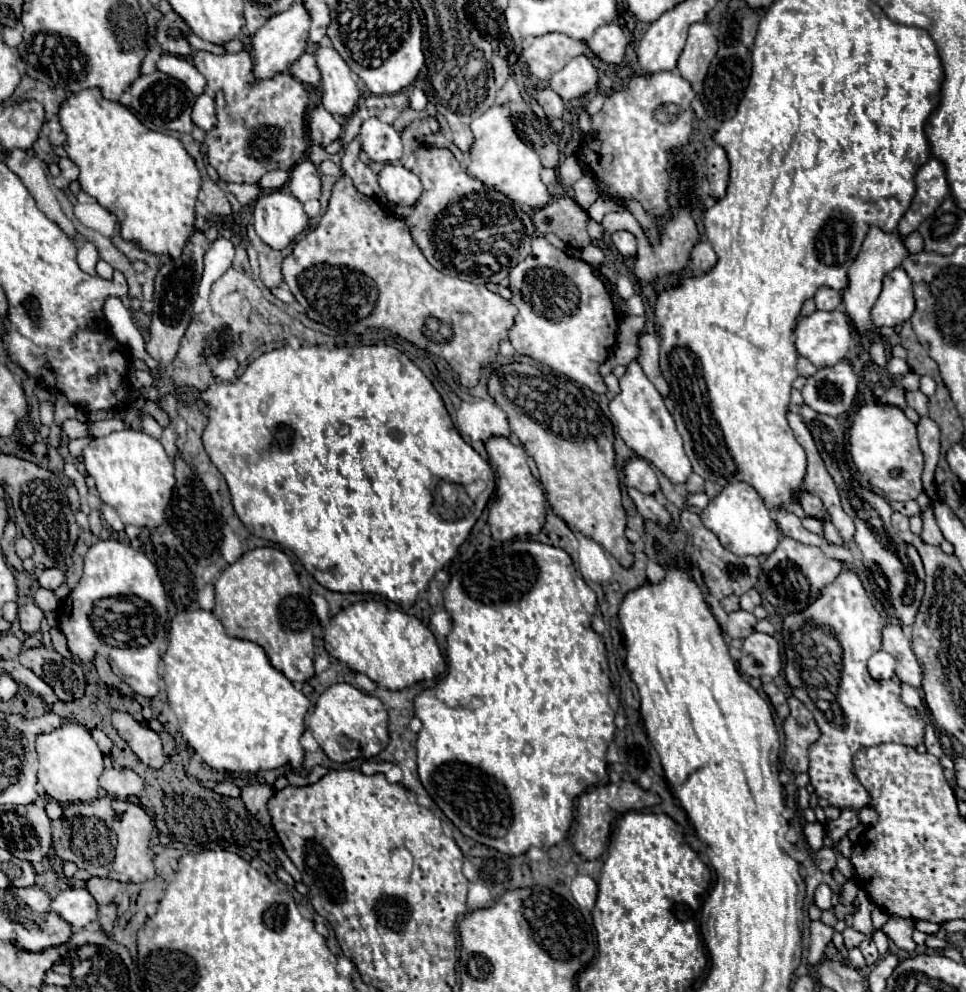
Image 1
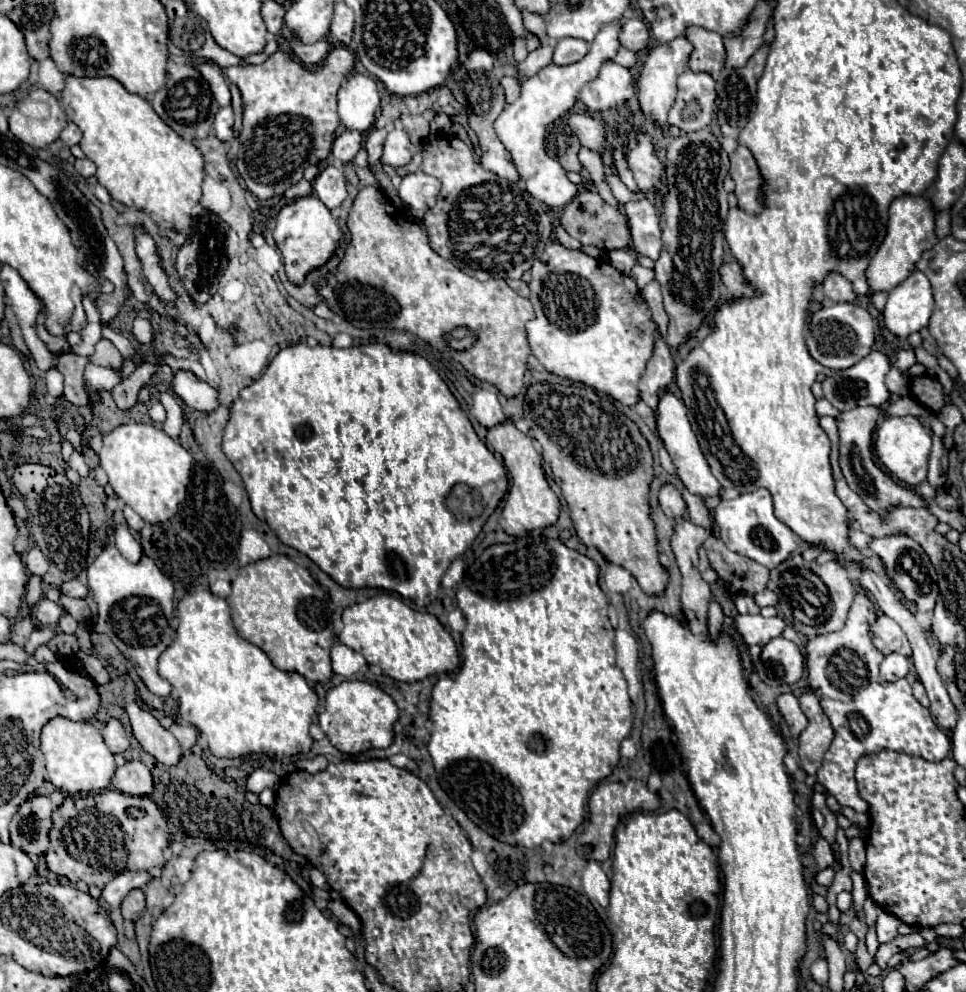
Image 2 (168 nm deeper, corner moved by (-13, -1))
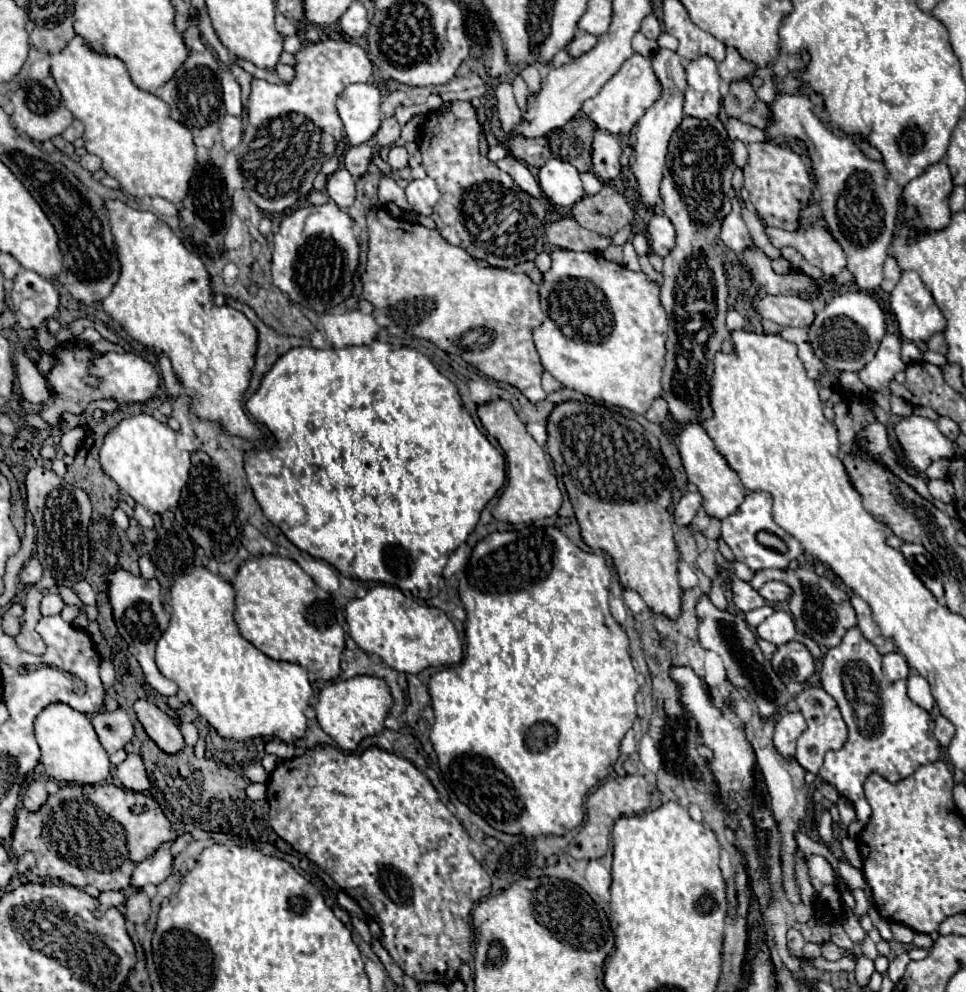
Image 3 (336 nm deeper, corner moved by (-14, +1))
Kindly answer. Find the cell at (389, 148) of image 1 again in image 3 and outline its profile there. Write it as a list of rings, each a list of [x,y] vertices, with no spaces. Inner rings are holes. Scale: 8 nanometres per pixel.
[[[391,146],[391,152],[389,152],[389,158],[387,158],[389,166],[399,170],[399,168],[405,168],[407,166],[407,150],[403,146]]]

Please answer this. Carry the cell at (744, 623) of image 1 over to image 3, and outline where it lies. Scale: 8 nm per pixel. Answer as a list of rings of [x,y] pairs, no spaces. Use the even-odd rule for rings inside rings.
[[[773,612],[755,628],[755,632],[771,644],[783,646],[795,638],[795,622],[787,612]]]

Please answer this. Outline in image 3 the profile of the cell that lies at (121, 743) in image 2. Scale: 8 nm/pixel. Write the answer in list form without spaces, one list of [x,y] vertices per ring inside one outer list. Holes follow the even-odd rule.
[[[123,710],[95,712],[95,714],[91,714],[91,724],[93,724],[103,748],[107,750],[107,754],[113,754],[113,752],[125,748],[133,738],[133,724]]]

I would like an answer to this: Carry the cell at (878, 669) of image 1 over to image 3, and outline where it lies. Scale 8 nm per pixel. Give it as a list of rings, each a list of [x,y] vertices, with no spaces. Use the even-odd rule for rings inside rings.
[[[899,652],[885,654],[885,656],[883,656],[883,672],[885,672],[885,676],[887,676],[889,682],[905,680],[907,674],[909,674],[909,666],[907,666],[905,656],[899,654]]]

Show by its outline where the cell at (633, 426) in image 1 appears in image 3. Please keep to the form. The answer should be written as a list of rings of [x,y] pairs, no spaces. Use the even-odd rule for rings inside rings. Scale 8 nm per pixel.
[[[693,422],[679,424],[677,426],[677,446],[679,446],[679,454],[683,458],[683,466],[687,470],[689,480],[697,486],[697,492],[703,496],[705,512],[719,520],[723,520],[723,516],[729,516],[731,512],[735,512],[735,508],[739,508],[739,504],[745,500],[747,492],[739,484],[739,478],[735,476],[735,472],[731,472],[731,468],[727,468],[727,462],[723,460],[723,456],[719,456],[719,452],[715,452],[715,446],[711,444],[711,438],[707,436],[707,432],[699,424],[693,424]]]

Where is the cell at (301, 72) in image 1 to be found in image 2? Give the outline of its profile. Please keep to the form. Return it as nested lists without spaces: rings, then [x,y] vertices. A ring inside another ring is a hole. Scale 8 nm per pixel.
[[[286,30],[286,34],[288,34],[286,38],[290,40],[290,46],[292,46],[292,52],[294,52],[296,58],[298,58],[302,64],[306,64],[306,66],[316,66],[316,64],[320,64],[320,62],[326,58],[328,50],[330,50],[328,40],[318,40],[318,42],[314,42],[314,44],[302,44],[300,38],[294,36],[292,32]]]

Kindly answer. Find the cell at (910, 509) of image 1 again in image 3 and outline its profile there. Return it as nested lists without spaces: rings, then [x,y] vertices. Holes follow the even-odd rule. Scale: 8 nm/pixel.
[[[941,459],[933,462],[924,472],[926,478],[930,479],[939,479],[946,477],[948,472],[950,461],[947,459]]]

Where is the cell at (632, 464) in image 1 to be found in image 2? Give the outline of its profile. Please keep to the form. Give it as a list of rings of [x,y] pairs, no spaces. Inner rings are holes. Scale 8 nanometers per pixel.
[[[664,484],[658,494],[660,506],[668,518],[682,518],[686,510],[686,502],[682,500],[680,492],[672,484]]]

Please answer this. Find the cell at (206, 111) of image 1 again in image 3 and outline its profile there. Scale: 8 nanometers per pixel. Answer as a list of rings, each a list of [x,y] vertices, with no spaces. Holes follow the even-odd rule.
[[[225,116],[221,122],[221,140],[223,140],[223,148],[227,152],[231,152],[239,142],[241,142],[241,116]]]

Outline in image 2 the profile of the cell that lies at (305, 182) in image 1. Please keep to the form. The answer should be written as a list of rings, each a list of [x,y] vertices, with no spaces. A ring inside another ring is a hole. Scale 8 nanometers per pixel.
[[[334,164],[326,166],[312,184],[314,184],[314,194],[328,208],[338,208],[346,200],[346,196],[348,196],[344,172],[342,172],[342,168],[338,168]]]

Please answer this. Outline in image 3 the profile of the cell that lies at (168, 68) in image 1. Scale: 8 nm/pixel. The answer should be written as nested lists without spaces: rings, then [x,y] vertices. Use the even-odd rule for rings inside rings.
[[[223,70],[219,74],[219,78],[221,78],[223,104],[225,104],[227,114],[241,116],[241,90],[239,90],[239,84],[235,82],[235,78],[233,78],[233,74],[229,70]]]

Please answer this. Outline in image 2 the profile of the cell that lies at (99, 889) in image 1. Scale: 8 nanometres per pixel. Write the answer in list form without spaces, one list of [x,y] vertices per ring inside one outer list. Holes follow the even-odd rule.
[[[132,890],[130,896],[122,902],[122,916],[126,920],[132,920],[136,922],[144,910],[144,904],[146,904],[146,898],[144,898],[144,892],[142,890]]]

